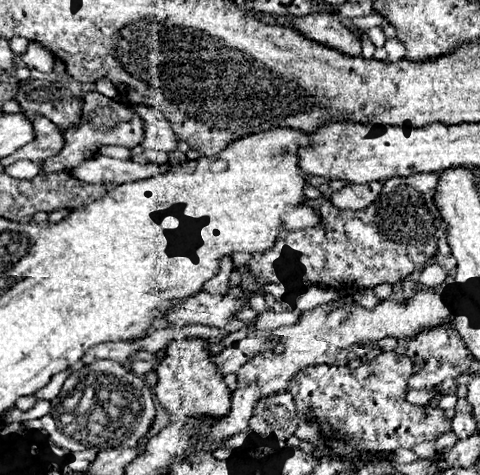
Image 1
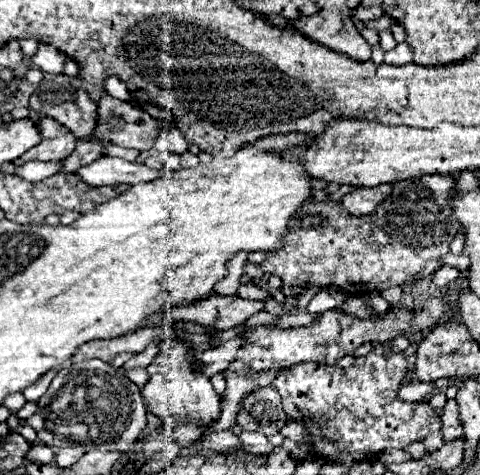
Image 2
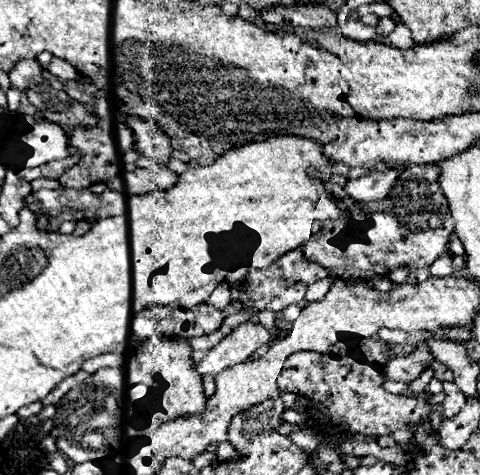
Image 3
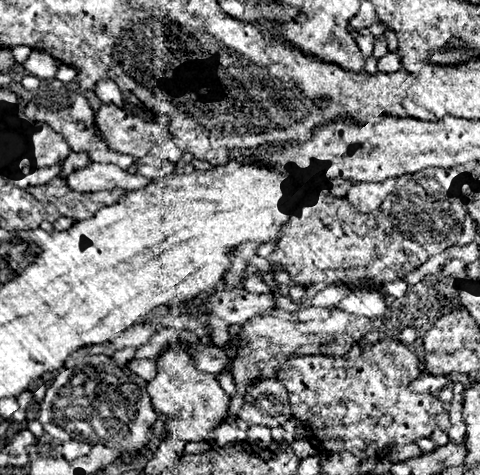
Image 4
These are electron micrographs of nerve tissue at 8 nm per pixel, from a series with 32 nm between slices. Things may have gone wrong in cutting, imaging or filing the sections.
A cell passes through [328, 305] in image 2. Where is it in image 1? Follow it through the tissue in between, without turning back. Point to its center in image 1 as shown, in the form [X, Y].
[313, 296]

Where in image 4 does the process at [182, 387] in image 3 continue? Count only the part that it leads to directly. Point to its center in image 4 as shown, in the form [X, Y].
[192, 403]

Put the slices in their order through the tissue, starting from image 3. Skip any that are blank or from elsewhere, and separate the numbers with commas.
3, 1, 2, 4

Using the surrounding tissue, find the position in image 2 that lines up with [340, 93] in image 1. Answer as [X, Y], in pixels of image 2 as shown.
[351, 95]

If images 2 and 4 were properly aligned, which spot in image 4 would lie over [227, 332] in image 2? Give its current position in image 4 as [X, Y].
[233, 326]

